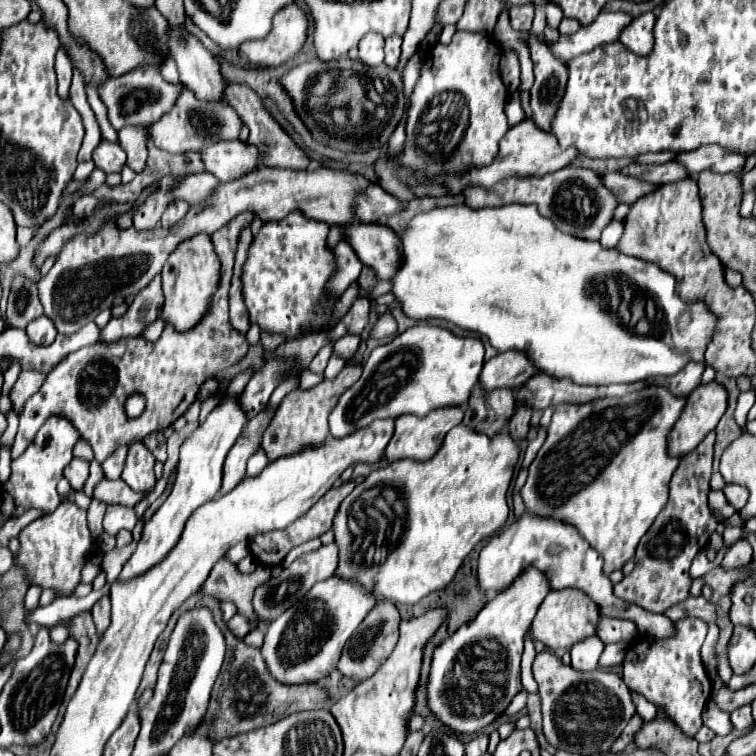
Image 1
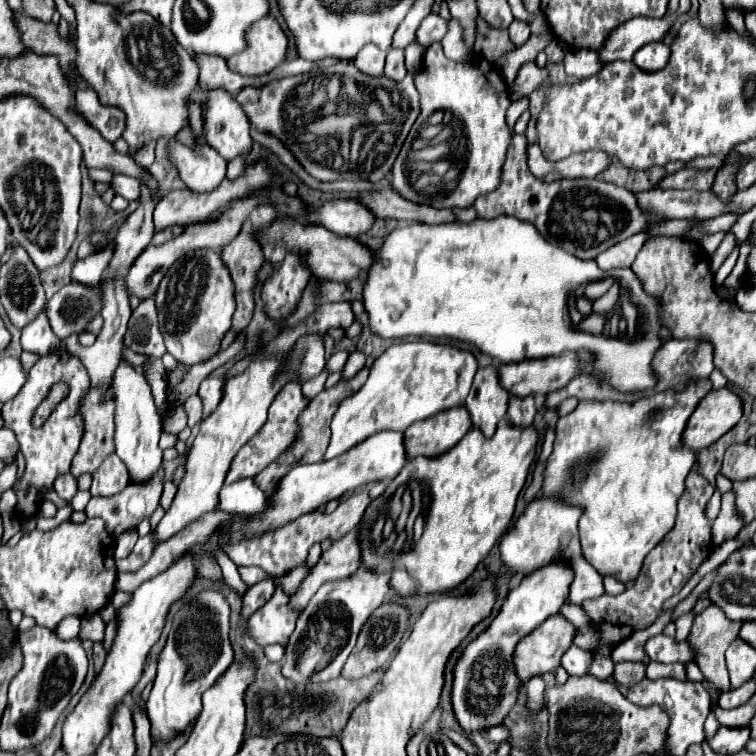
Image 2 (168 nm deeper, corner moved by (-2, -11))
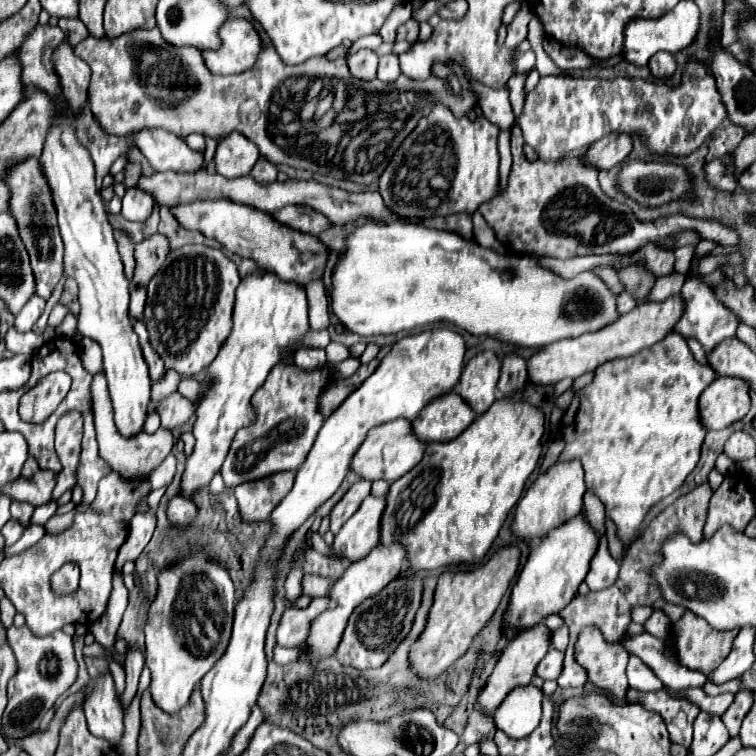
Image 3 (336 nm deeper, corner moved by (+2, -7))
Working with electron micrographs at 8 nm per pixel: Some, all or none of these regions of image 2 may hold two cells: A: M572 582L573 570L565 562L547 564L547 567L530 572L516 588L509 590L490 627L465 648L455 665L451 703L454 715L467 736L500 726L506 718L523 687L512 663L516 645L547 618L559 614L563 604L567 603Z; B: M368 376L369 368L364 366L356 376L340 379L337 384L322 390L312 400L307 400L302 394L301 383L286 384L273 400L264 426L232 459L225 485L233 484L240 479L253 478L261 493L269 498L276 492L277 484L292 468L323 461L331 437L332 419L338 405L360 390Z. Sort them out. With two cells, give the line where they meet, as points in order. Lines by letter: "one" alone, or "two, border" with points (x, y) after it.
A: one
B: two, border (309, 400), (298, 418), (299, 434), (284, 451), (252, 477)

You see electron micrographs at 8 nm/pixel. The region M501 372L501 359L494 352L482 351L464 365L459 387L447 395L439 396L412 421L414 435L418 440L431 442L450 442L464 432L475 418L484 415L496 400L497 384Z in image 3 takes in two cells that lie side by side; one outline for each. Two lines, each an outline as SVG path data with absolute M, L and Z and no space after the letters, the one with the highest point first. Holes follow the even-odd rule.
M482 351L464 365L457 394L469 404L475 416L484 415L496 400L501 359L494 352Z
M455 390L431 400L411 425L418 440L444 443L464 432L475 418L474 411Z

